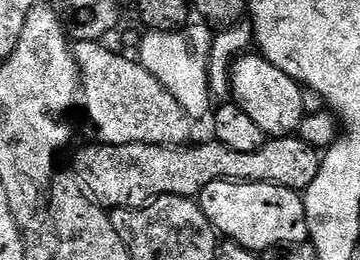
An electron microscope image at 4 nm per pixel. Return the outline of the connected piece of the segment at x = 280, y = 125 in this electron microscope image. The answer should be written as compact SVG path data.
M249 55L238 56L233 62L233 67L229 69L232 99L238 108L242 108L255 121L255 126L259 126L259 130L265 132L266 137L280 138L296 133L299 122L305 117L307 111L306 93L302 85L287 74L283 74L279 66L275 66L264 56Z

